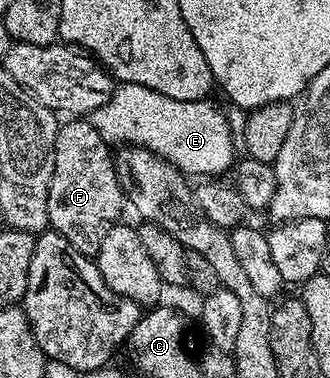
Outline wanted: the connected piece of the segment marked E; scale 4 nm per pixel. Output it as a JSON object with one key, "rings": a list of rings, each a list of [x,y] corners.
{"rings":[[[123,83],[112,93],[110,100],[90,115],[93,128],[112,146],[140,146],[162,156],[179,168],[186,176],[212,178],[233,167],[234,140],[227,118],[211,103],[209,99],[202,101],[174,100],[160,92],[154,92],[144,85]]]}

